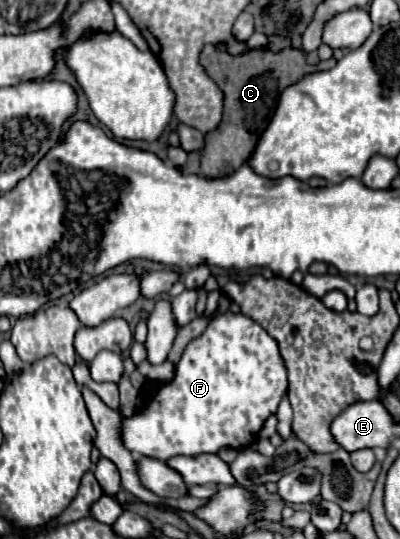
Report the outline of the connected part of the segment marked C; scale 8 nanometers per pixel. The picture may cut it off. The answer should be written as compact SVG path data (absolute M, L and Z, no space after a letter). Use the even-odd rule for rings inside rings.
M212 44L204 46L204 50L200 54L200 62L202 62L206 74L224 92L222 122L218 124L218 128L214 128L210 134L204 136L204 150L202 150L200 164L202 164L202 174L208 178L216 178L222 174L226 176L248 160L248 156L254 152L258 136L264 132L264 128L268 126L268 122L278 106L280 92L286 86L298 82L308 72L328 70L336 64L334 58L318 62L318 64L308 64L304 52L296 50L296 48L286 48L278 54L272 54L264 48L260 48L260 50L232 56L232 54L218 52Z

